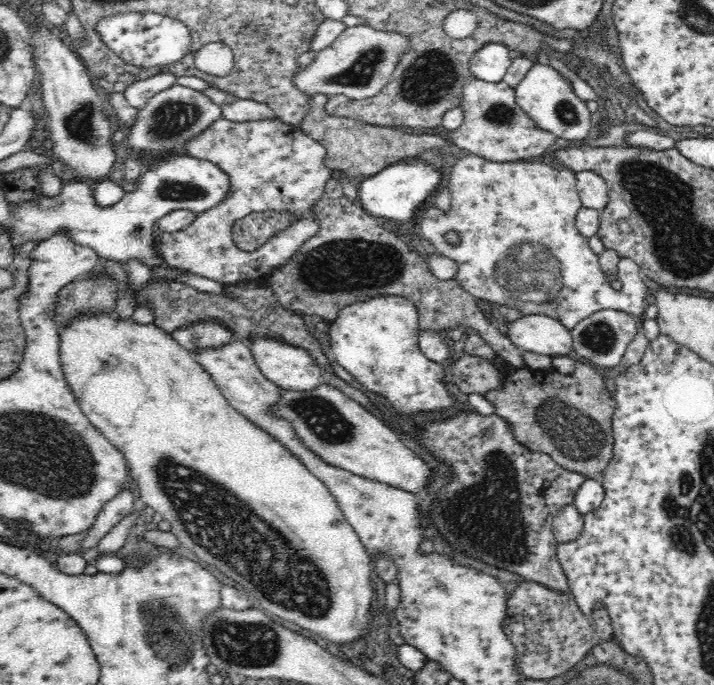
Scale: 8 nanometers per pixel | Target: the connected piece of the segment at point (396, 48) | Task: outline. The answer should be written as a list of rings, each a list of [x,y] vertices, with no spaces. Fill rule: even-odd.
[[[366,24],[346,27],[331,46],[320,50],[309,66],[301,68],[293,84],[309,97],[342,94],[351,100],[365,100],[377,96],[391,82],[399,57],[408,48],[409,38],[402,34],[379,31]]]

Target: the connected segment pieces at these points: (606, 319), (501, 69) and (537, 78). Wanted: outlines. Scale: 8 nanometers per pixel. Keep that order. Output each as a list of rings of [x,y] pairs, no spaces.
[[[600,310],[569,329],[572,335],[572,350],[588,360],[595,368],[614,368],[620,364],[628,344],[638,332],[636,320],[632,315],[618,310]]]
[[[486,43],[471,58],[469,73],[485,82],[501,82],[511,66],[509,50],[499,43]]]
[[[535,63],[526,77],[514,88],[515,102],[530,117],[540,130],[552,133],[556,138],[564,138],[578,144],[583,143],[595,129],[590,125],[591,113],[588,103],[574,95],[570,82],[551,66]]]

